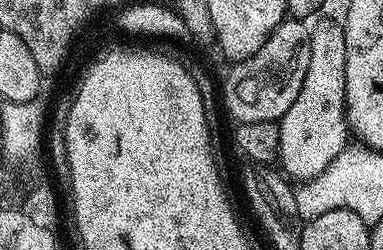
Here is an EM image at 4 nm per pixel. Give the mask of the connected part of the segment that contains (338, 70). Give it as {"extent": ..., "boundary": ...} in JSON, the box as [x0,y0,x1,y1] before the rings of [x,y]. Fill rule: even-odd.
{"extent":[279,20,351,181],"boundary":[[[325,20],[310,34],[311,62],[294,104],[279,123],[279,168],[290,181],[314,180],[351,140],[347,119],[345,83],[347,82],[347,38],[340,23]]]}

